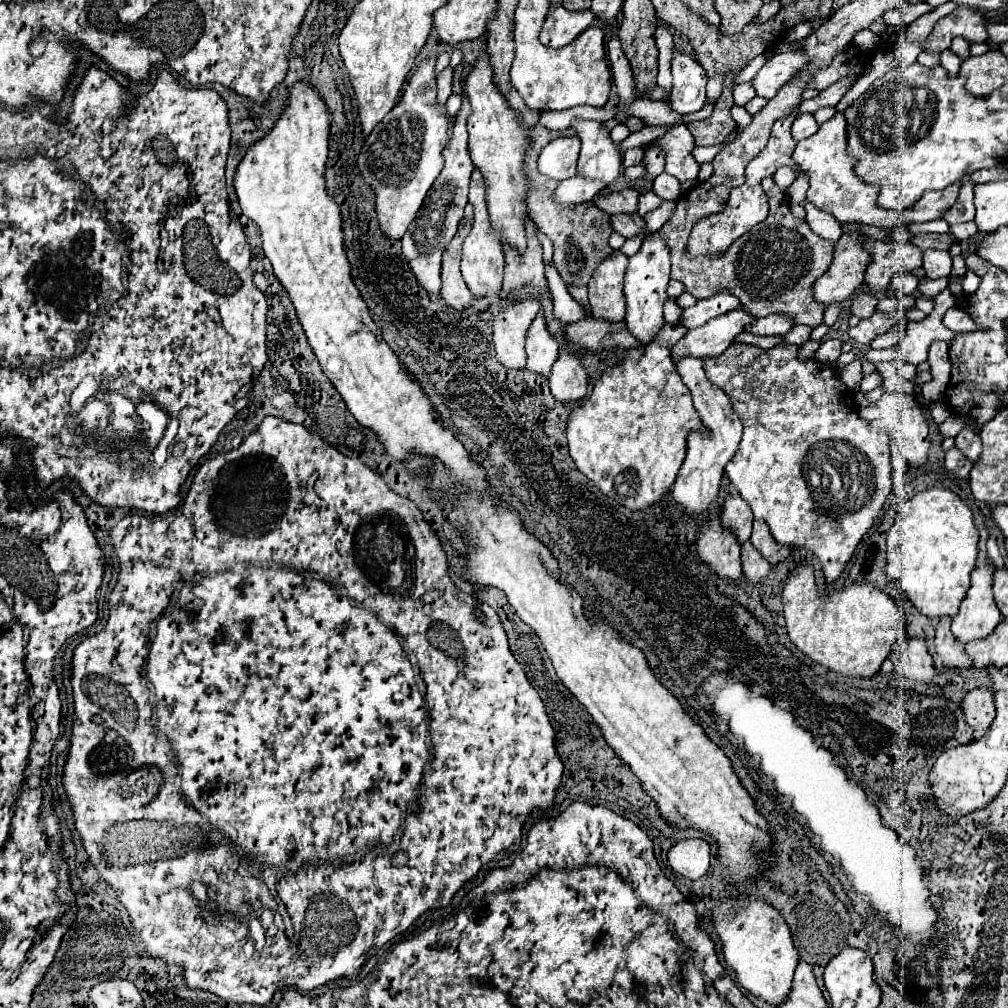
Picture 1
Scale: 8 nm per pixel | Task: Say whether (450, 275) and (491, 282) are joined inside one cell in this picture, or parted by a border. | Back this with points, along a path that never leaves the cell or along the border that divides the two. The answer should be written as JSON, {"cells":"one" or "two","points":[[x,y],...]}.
{"cells":"two","points":[[468,202],[474,207],[474,217],[471,230],[462,244],[460,270],[475,300]]}

